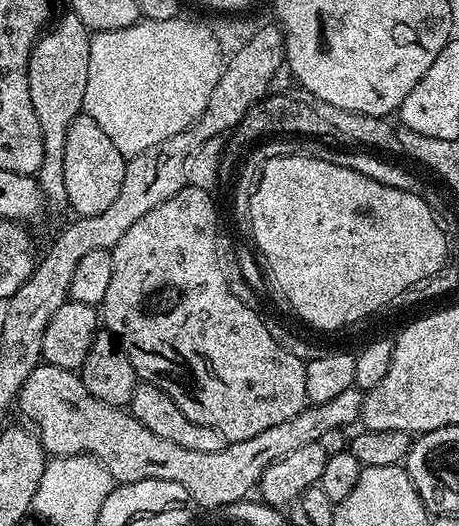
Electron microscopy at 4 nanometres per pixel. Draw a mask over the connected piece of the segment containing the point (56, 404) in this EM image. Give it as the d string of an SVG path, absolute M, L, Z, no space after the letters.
M40 363L28 375L24 387L18 392L16 402L17 412L22 412L29 424L36 430L38 438L42 440L50 457L75 457L81 453L87 454L98 460L103 467L114 477L115 482L127 485L144 479L160 479L168 483L180 483L184 491L196 501L203 510L218 509L249 498L255 492L258 480L280 459L292 455L299 447L308 443L318 443L320 435L333 429L346 429L350 424L357 422L362 415L363 390L355 387L336 395L328 403L310 405L292 419L284 419L284 423L276 423L276 427L268 427L260 431L260 435L252 435L252 439L232 441L226 444L220 451L188 451L188 447L180 447L171 443L168 439L160 439L144 427L134 417L133 413L122 407L106 405L100 399L96 399L84 387L81 376L73 369L61 369L55 365Z

